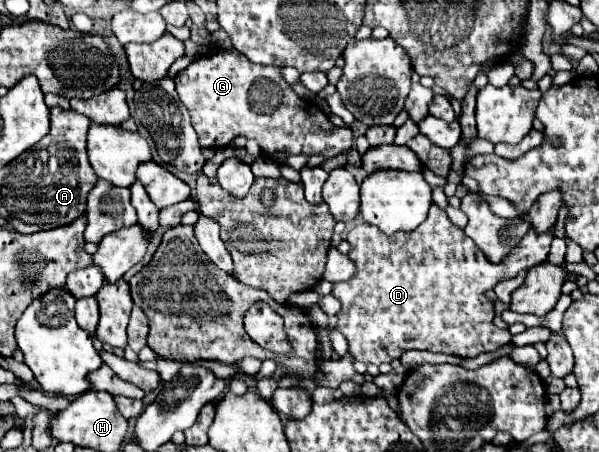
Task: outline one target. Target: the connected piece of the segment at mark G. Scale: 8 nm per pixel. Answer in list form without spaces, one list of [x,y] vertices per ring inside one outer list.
[[[218,51],[216,55],[200,57],[200,59],[192,61],[182,73],[178,73],[178,75],[174,77],[174,81],[176,81],[176,91],[178,91],[178,95],[180,95],[180,101],[184,103],[184,107],[186,107],[188,113],[190,113],[192,125],[194,125],[194,129],[196,129],[196,133],[198,133],[198,139],[200,139],[200,145],[202,145],[202,147],[210,147],[210,149],[226,147],[226,145],[232,143],[234,137],[242,135],[242,137],[246,137],[246,139],[256,139],[258,145],[260,145],[260,149],[262,149],[266,155],[274,155],[274,153],[286,153],[286,155],[324,155],[326,159],[330,159],[330,157],[336,157],[336,155],[340,155],[340,153],[350,153],[350,151],[354,149],[354,131],[352,131],[350,127],[342,127],[342,129],[340,129],[340,127],[334,127],[334,125],[326,119],[326,115],[322,115],[322,111],[316,111],[316,113],[320,113],[320,117],[318,117],[318,119],[314,117],[314,123],[312,123],[310,103],[308,103],[306,99],[298,97],[298,95],[290,89],[290,85],[288,85],[288,83],[282,79],[282,75],[280,75],[280,67],[262,67],[262,65],[250,63],[242,53],[236,53],[236,51]]]

